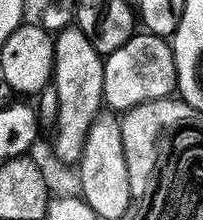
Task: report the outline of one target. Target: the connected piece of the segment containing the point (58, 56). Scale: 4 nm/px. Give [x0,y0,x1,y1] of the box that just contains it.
[53,23,105,166]

